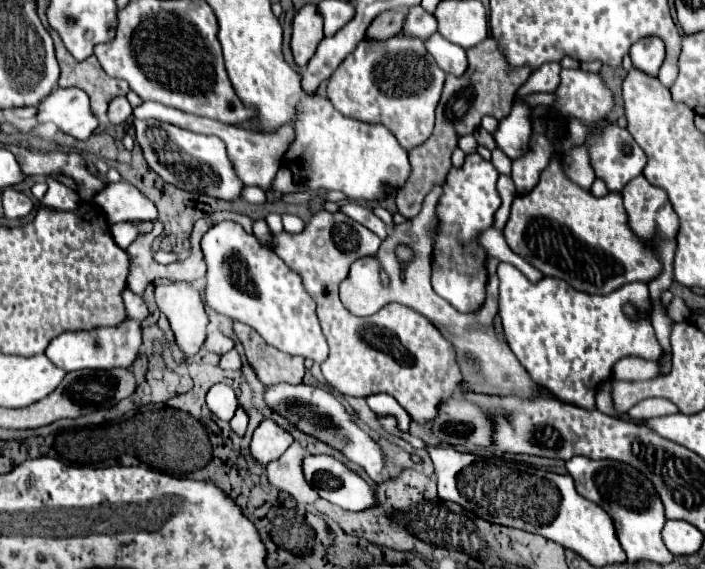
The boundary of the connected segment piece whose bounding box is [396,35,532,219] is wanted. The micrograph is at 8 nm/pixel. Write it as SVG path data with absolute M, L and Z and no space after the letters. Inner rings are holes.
M492 35L486 37L482 43L470 47L466 51L466 55L468 55L468 69L464 71L464 75L462 77L448 75L446 77L442 99L436 109L434 133L422 145L418 145L414 151L410 151L410 175L408 175L406 183L402 187L398 187L398 191L396 191L398 213L404 215L406 219L412 219L420 213L426 193L436 183L438 185L444 183L446 173L450 169L452 151L456 149L456 143L458 143L456 129L462 129L462 135L472 133L480 125L482 115L492 115L496 119L504 119L510 113L512 97L528 81L528 77L532 73L532 67L526 67L526 65L524 67L510 67L506 57L498 49L498 41ZM462 99L474 99L472 107L468 107L464 111Z

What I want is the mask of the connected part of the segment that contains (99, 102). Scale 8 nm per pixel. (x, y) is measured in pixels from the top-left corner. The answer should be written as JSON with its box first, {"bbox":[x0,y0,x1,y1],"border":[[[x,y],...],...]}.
{"bbox":[54,37,130,119],"border":[[[58,37],[54,39],[54,47],[56,47],[58,65],[62,69],[58,85],[84,89],[90,97],[90,105],[92,105],[92,111],[96,117],[102,119],[106,115],[108,103],[114,97],[126,95],[130,91],[126,81],[106,77],[106,73],[98,65],[96,55],[92,55],[86,61],[74,61],[74,57],[70,57],[70,53],[66,53],[66,47],[62,45],[62,41],[58,41]]]}

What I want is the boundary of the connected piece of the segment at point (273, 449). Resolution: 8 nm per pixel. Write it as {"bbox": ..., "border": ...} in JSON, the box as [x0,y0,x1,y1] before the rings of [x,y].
{"bbox":[250,419,294,465],"border":[[[264,419],[254,431],[250,451],[256,461],[264,461],[264,465],[268,465],[270,461],[278,459],[292,445],[292,441],[294,437],[284,427],[272,419]]]}

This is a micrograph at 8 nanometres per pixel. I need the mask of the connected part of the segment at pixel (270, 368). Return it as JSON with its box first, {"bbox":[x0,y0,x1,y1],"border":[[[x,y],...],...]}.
{"bbox":[234,323,304,385],"border":[[[234,323],[234,331],[244,345],[246,357],[264,385],[290,383],[298,385],[304,377],[304,359],[298,355],[286,355],[270,347],[256,329],[246,323]]]}

